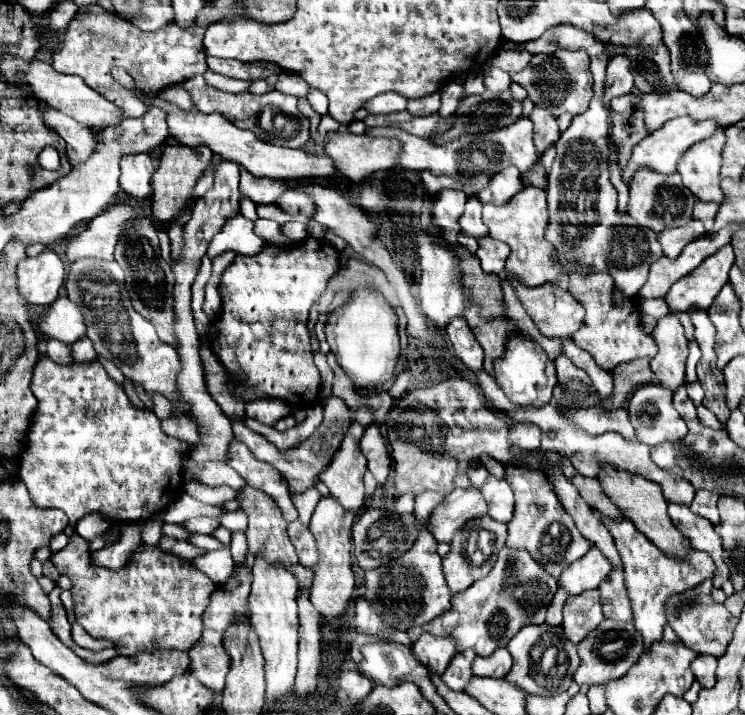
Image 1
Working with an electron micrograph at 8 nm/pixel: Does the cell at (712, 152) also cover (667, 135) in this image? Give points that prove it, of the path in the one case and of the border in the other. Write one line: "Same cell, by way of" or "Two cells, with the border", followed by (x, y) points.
Two cells, with the border (677, 173), (677, 163), (684, 155), (684, 152), (687, 152), (688, 148), (691, 148), (694, 144), (712, 137), (712, 134), (719, 126)

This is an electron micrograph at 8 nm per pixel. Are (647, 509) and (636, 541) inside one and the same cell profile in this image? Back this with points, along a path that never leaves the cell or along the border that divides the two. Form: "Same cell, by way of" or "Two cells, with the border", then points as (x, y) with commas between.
Two cells, with the border (623, 517), (628, 518), (652, 544), (655, 544), (666, 554), (684, 559), (688, 552), (693, 550)

